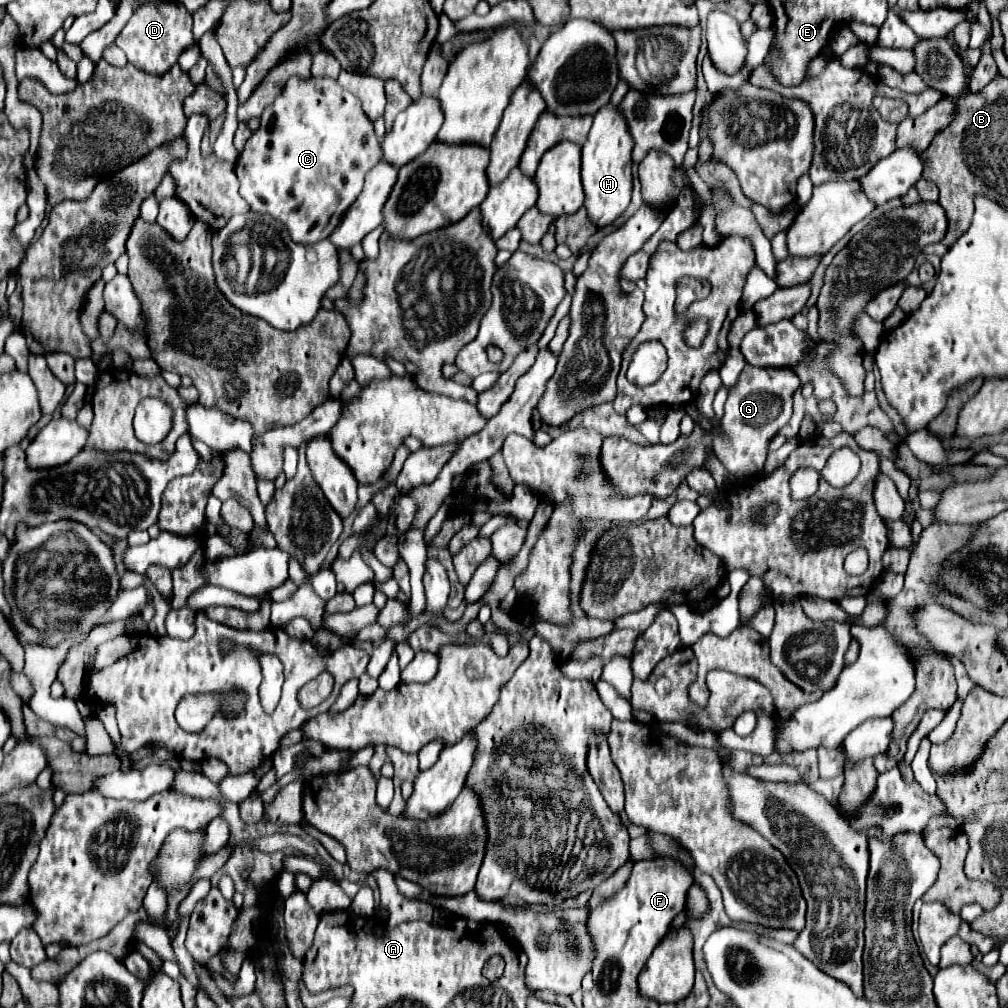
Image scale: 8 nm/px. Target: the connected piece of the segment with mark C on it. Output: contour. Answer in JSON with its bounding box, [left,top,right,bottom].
[235,78,379,244]

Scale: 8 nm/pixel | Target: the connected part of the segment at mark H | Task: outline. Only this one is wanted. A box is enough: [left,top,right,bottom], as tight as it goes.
[581,104,631,228]

